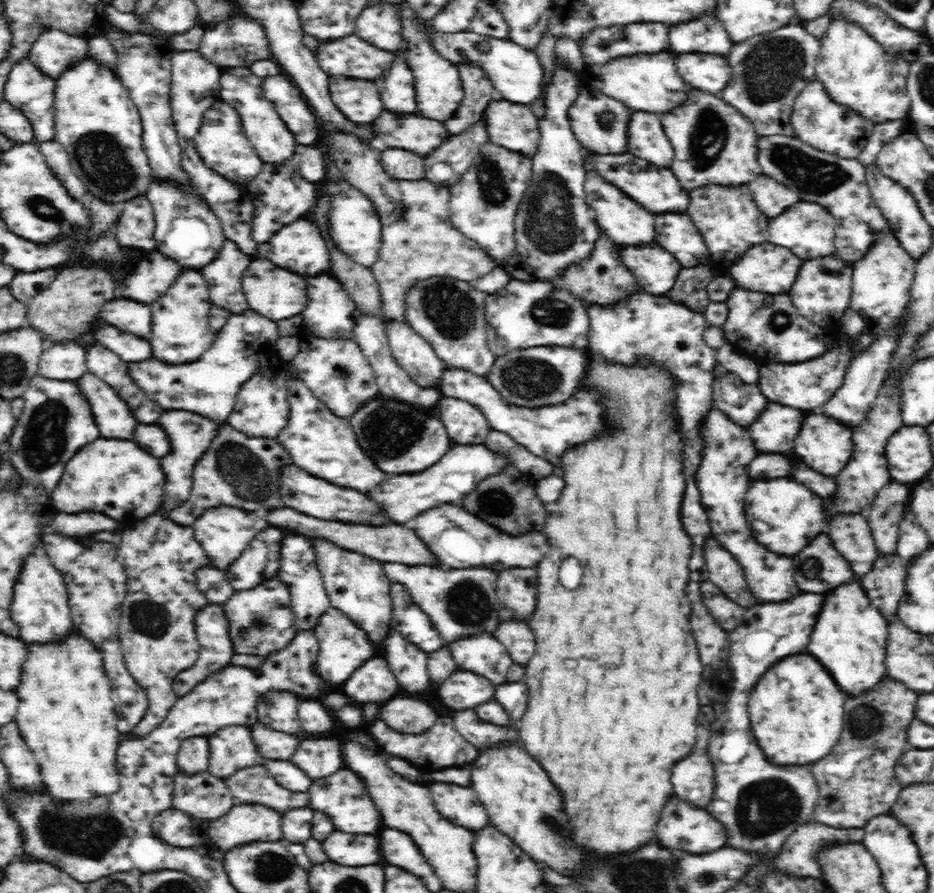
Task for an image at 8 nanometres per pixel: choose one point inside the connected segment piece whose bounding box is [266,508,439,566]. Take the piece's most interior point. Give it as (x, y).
(395, 543)

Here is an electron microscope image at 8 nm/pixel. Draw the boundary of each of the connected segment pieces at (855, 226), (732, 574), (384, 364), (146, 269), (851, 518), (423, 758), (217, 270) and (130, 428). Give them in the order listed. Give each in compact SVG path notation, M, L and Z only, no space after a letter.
M762 136L757 148L760 148L757 161L764 174L786 184L802 200L822 204L836 220L840 220L836 222L836 254L842 260L848 260L850 264L860 261L872 244L891 231L888 221L882 218L883 214L875 205L871 190L868 190L863 163L816 150L799 138L790 136Z
M710 538L704 544L704 558L708 564L708 580L720 586L720 590L724 590L723 593L728 594L727 597L732 599L732 602L746 608L760 602L750 592L746 594L746 580L742 566L734 560L730 552L720 548L714 538Z
M359 314L354 325L354 340L358 343L360 350L371 364L376 382L379 386L380 397L412 403L421 407L435 409L441 396L441 392L436 387L422 388L418 386L410 376L398 365L398 361L392 356L391 348L385 331L386 323L382 323L378 317Z
M152 252L140 260L128 278L117 282L117 288L124 298L150 304L160 299L184 270L178 262L165 258L160 252Z
M846 514L844 518L836 518L828 528L828 536L834 548L840 552L842 558L850 562L850 569L856 579L862 578L870 572L874 560L878 558L875 538L872 538L870 525L866 522L864 514Z
M376 720L372 726L370 726L370 734L374 736L374 740L378 742L378 746L382 748L382 752L388 752L388 754L394 754L394 756L400 756L400 758L406 758L408 762L420 766L420 768L430 768L430 770L436 770L436 768L446 768L446 766L456 766L456 764L464 764L464 762L472 762L472 758L476 758L478 750L472 748L472 744L466 744L466 740L456 732L454 724L450 722L442 722L438 720L436 726L432 726L426 734L422 736L406 736L406 734L400 734L400 732L394 732L392 728L388 728L382 720Z
M226 239L217 258L201 270L208 285L210 303L228 311L229 316L249 311L250 306L242 293L241 278L252 262L249 255Z
M87 373L76 382L91 406L100 437L130 440L138 422L132 416L130 408L122 402L122 398L106 382L100 382L100 378L92 374Z

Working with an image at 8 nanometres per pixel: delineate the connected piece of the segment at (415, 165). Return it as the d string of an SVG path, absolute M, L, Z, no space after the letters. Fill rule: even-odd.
M390 148L382 152L382 166L384 170L396 178L396 180L418 180L418 178L424 179L424 166L422 166L422 158L412 154L412 152L406 152L406 150L400 150L400 148Z

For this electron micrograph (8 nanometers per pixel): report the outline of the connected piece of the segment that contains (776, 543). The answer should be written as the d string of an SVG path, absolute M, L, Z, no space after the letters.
M770 478L754 480L744 498L746 520L752 536L776 554L798 554L816 534L824 532L824 502L820 496L810 492L806 486L792 478Z

